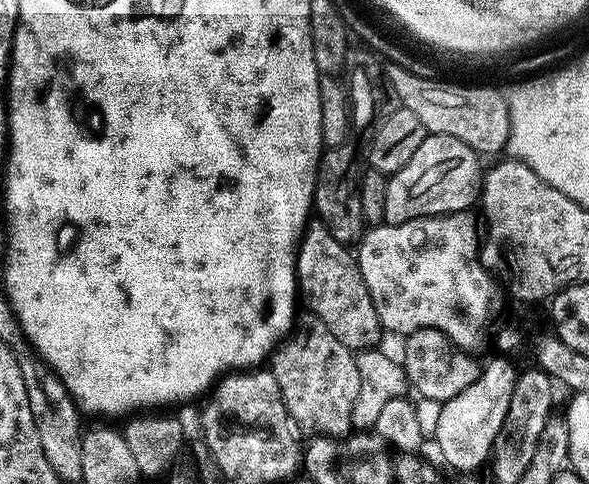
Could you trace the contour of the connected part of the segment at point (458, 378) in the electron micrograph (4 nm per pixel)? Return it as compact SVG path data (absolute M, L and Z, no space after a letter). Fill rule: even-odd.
M422 328L415 330L403 339L404 358L402 365L404 374L408 378L409 387L421 398L445 402L465 388L470 388L474 380L478 380L482 366L476 363L471 353L466 350L458 350L452 345L452 341L442 332L434 328Z

